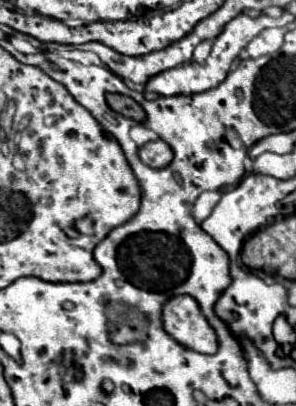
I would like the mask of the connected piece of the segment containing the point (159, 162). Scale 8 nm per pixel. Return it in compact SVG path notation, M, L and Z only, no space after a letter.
M154 140L140 146L138 156L146 166L152 166L152 168L164 168L172 162L172 150L162 140Z

